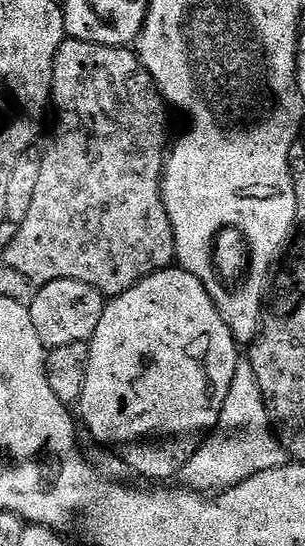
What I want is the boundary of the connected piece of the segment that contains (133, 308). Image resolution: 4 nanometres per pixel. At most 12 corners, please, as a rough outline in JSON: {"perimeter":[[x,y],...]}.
{"perimeter":[[182,268],[104,305],[77,409],[147,478],[214,430],[241,355]]}

